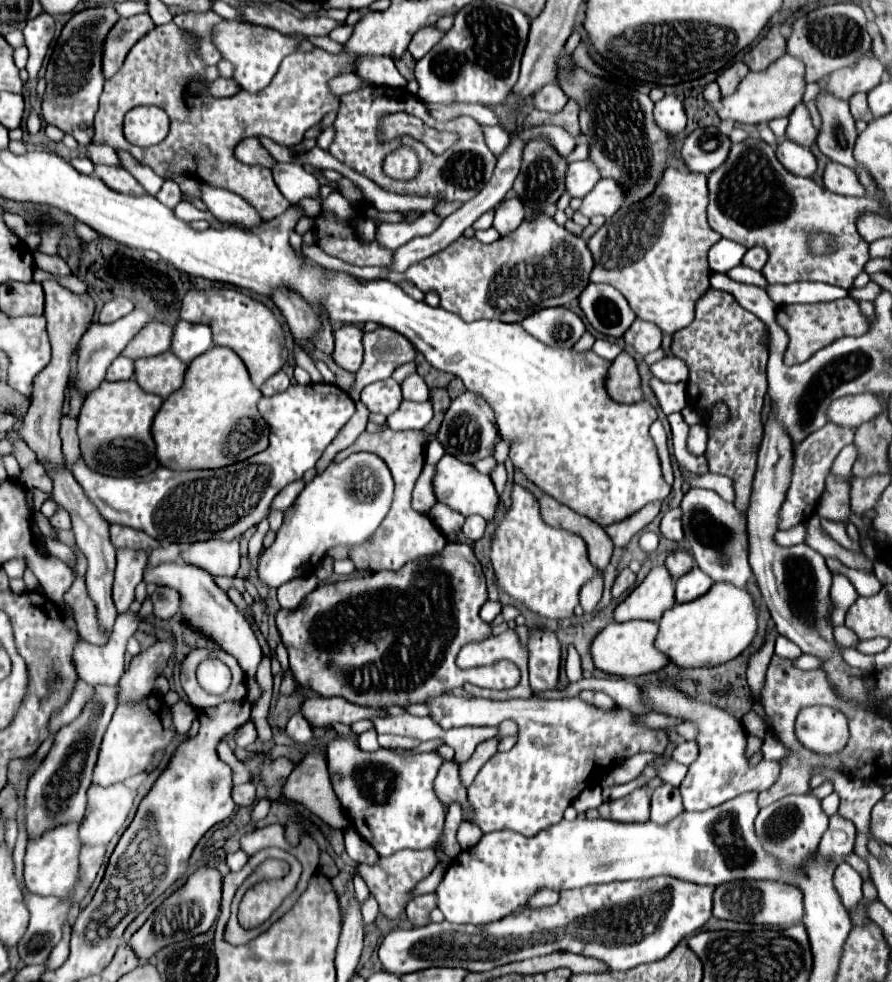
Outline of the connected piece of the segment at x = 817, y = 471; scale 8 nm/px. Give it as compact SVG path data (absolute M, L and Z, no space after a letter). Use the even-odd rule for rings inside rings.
M829 422L825 425L825 428L813 432L801 444L795 446L793 480L789 484L787 498L785 498L785 504L781 508L781 524L779 524L781 530L789 530L789 528L793 528L793 526L797 526L797 524L801 524L801 522L805 522L807 518L813 516L813 512L817 508L817 500L819 500L819 496L823 492L825 476L827 476L837 452L840 452L845 444L849 444L851 438L853 438L853 430L841 428L841 426Z

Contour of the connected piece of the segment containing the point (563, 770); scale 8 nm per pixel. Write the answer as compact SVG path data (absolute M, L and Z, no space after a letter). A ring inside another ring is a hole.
M443 694L425 704L429 716L443 730L457 726L493 726L493 722L503 722L505 718L517 722L518 740L513 748L509 752L497 752L467 788L469 808L473 808L469 820L483 832L515 830L523 836L535 836L563 820L563 812L573 798L599 782L601 774L617 758L631 758L645 750L663 754L667 746L667 734L663 730L637 726L629 710L609 714L585 704L579 696L559 700L531 696L527 700L497 702Z

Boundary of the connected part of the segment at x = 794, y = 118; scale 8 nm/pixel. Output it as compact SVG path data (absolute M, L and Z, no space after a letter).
M799 102L789 116L787 138L805 146L805 148L809 148L817 138L817 130L815 130L815 126L811 122L811 116L809 116L809 110L803 102Z

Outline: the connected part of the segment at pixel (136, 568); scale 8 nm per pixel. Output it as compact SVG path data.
M117 550L117 570L113 582L113 602L119 614L125 614L135 602L135 586L143 578L147 564L147 552L139 550Z

